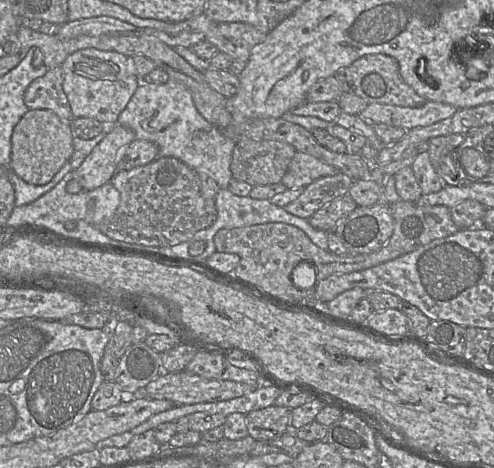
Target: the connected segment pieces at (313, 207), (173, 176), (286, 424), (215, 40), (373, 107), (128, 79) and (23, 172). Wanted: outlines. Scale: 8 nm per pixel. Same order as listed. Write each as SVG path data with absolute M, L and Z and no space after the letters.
M340 172L336 175L321 177L305 187L303 193L283 208L300 218L309 218L331 201L348 194L353 180Z
M158 156L151 163L116 172L109 181L120 194L120 203L100 231L115 241L146 247L172 247L186 242L217 218L215 199L205 199L194 170L174 157Z
M271 405L246 415L248 435L257 440L280 437L290 428L293 408Z
M243 22L214 24L205 41L213 44L218 51L229 55L235 61L247 63L253 48L260 44L267 34Z
M426 101L420 107L372 103L368 104L359 116L363 120L370 120L372 123L402 127L408 131L449 118L456 111L457 108L453 105L435 101Z
M86 48L70 54L61 65L63 91L74 118L92 118L107 125L115 125L141 79L135 72L131 57L115 51Z
M47 109L28 110L15 125L11 137L10 169L25 182L45 185L71 158L73 148L71 124Z

